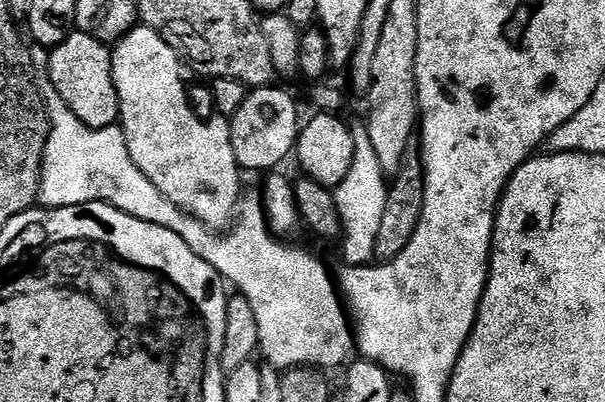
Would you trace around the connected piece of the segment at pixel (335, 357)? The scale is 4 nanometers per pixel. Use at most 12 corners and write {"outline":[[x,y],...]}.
{"outline":[[52,79],[40,201],[107,201],[176,231],[256,313],[265,364],[347,364],[335,278],[247,192],[207,229],[89,129]]}

